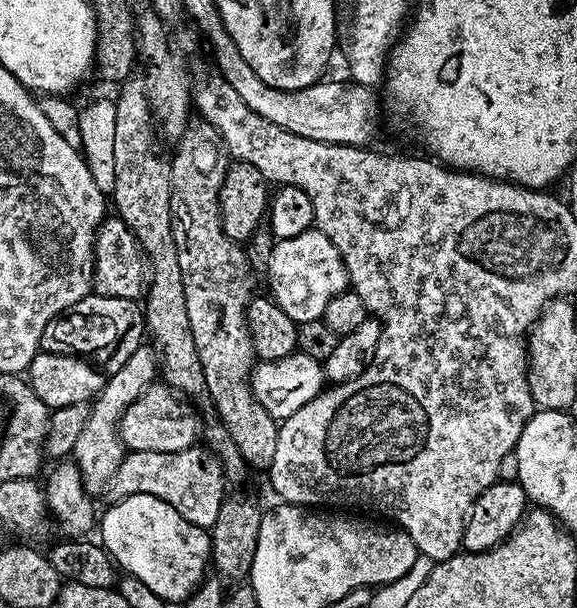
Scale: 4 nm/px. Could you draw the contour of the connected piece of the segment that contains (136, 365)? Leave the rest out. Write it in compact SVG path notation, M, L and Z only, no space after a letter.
M141 346L135 350L134 354L130 354L130 358L126 358L126 362L119 370L111 373L105 379L104 389L96 395L95 400L91 401L86 426L82 426L82 434L78 434L78 442L74 442L74 450L71 455L71 459L80 472L80 481L84 483L84 489L87 490L89 496L99 497L99 492L103 493L107 489L108 481L112 479L114 470L120 465L126 454L125 446L120 440L120 419L124 413L124 408L130 406L130 402L134 402L134 398L138 398L138 394L147 390L157 379L157 376L158 365L155 351L151 347Z

